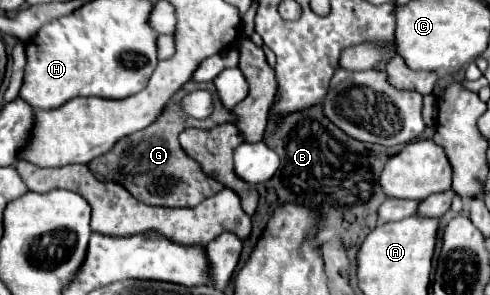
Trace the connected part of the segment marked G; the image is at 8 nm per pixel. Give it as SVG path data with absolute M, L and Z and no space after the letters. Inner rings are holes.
M187 82L171 98L171 102L167 104L165 112L159 116L159 120L155 120L145 130L139 130L139 132L135 132L135 134L131 134L127 138L121 138L105 156L93 160L89 164L89 168L91 168L91 172L99 180L123 184L141 202L155 204L155 206L197 206L205 198L209 198L211 194L221 192L223 186L215 178L209 178L201 170L201 166L197 164L197 160L193 160L191 156L185 154L185 150L179 144L179 134L183 130L187 130L187 128L211 130L213 126L219 126L219 124L225 124L225 122L235 122L235 120L237 120L235 114L221 104L213 82ZM193 90L207 90L213 96L215 110L213 110L213 114L207 120L191 118L181 108L183 96L189 94L189 92L193 92ZM125 168L127 168L127 178L125 178Z

